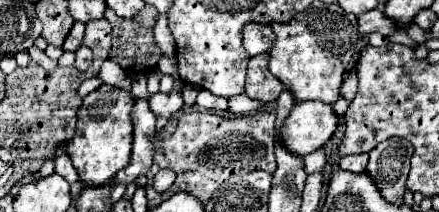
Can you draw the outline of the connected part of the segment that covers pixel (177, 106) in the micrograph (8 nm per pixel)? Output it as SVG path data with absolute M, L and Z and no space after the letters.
M174 89L170 93L156 93L156 95L150 95L148 99L150 103L150 109L154 115L158 117L166 117L170 119L176 111L180 111L184 107L184 101L182 101L182 95Z

